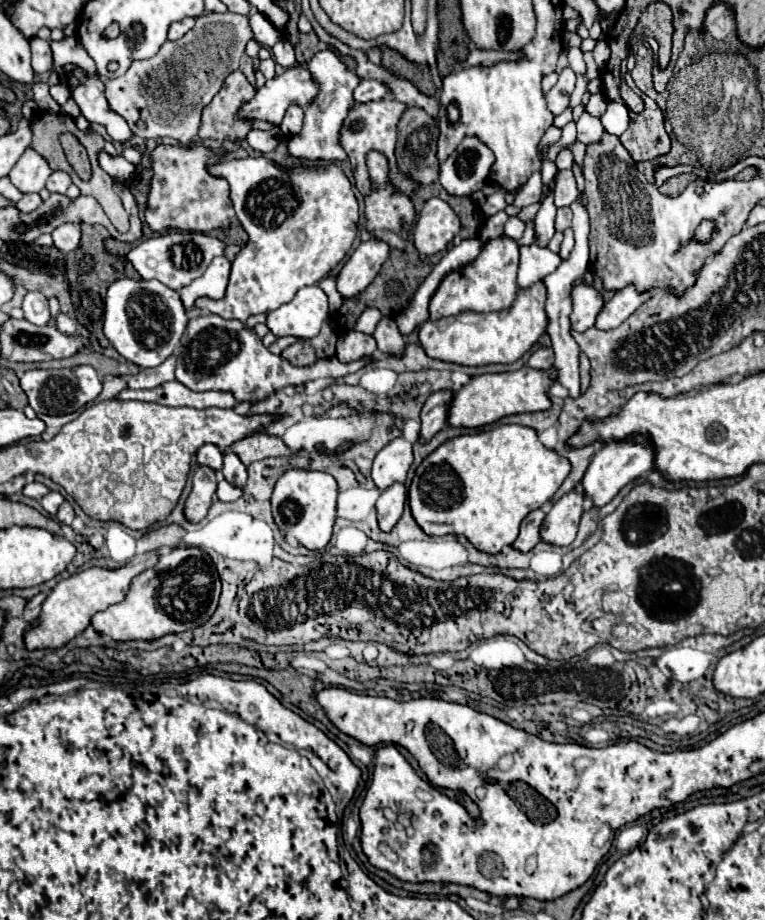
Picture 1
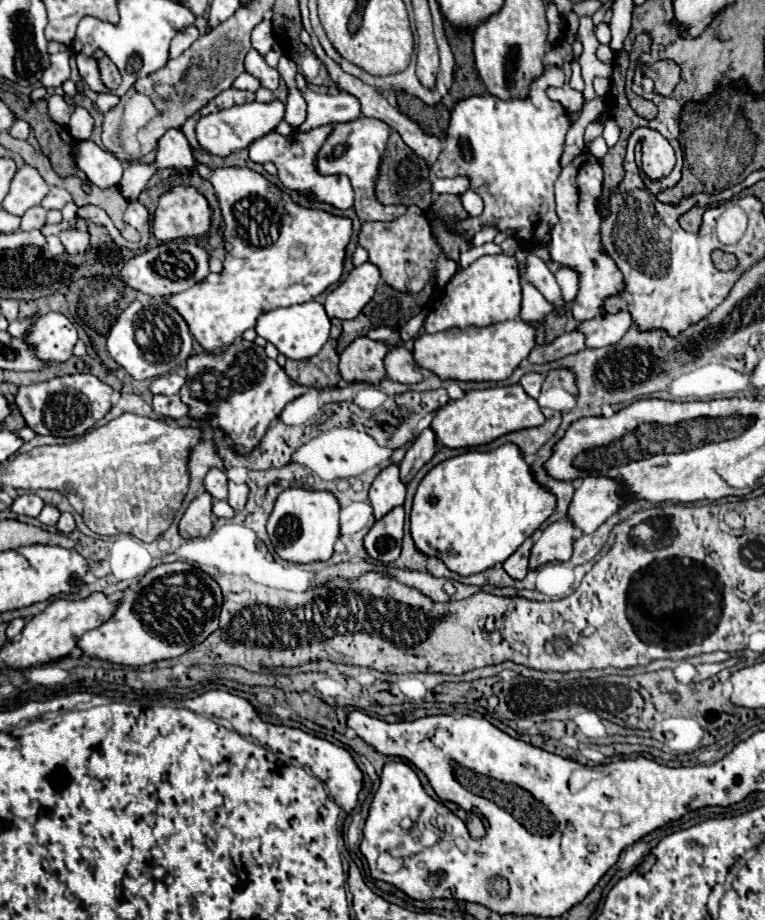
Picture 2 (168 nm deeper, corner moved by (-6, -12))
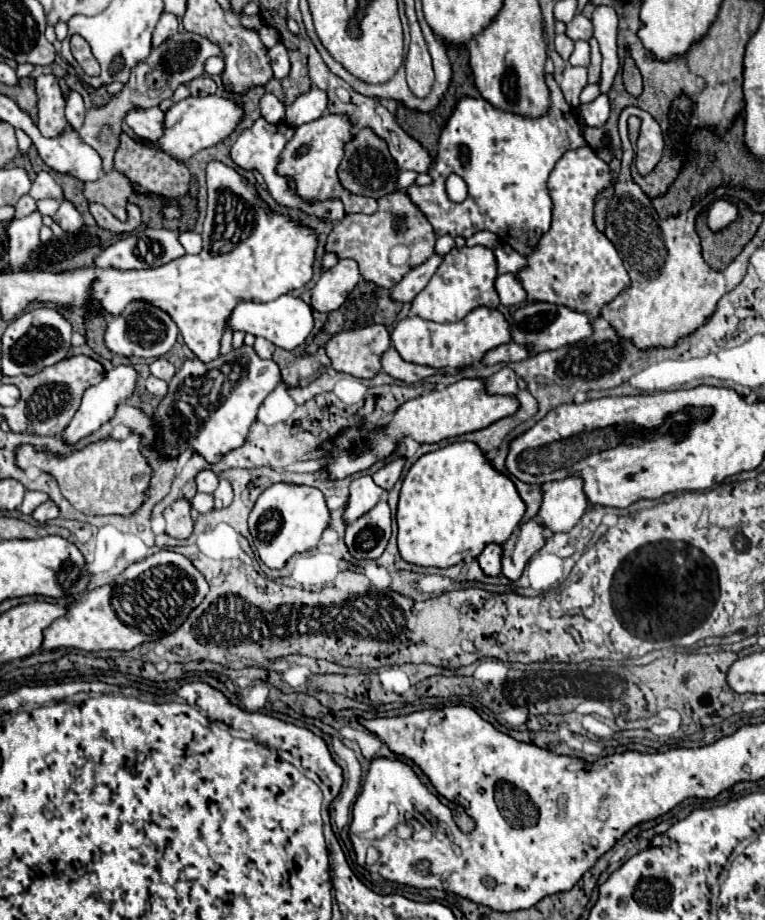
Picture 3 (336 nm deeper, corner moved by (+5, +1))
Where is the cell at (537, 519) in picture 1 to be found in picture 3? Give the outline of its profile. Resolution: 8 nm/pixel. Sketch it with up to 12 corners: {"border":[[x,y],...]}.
{"border":[[493,543],[477,557],[485,575],[501,573],[503,547]]}

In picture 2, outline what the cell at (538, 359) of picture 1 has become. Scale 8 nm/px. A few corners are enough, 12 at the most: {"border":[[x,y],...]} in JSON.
{"border":[[524,374],[520,386],[530,398],[540,396],[542,374]]}

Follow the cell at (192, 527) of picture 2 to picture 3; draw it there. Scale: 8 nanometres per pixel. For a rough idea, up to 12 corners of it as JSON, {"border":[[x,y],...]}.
{"border":[[181,497],[163,511],[165,533],[187,539],[193,533],[191,503]]}

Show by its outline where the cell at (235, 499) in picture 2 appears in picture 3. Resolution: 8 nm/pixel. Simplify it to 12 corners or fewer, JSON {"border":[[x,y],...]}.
{"border":[[227,479],[219,481],[215,509],[227,507],[233,499],[233,487]]}

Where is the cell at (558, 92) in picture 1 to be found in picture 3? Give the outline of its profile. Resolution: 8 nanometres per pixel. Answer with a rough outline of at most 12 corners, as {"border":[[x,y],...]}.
{"border":[[567,35],[555,37],[555,49],[569,61],[573,53],[573,41]]}

